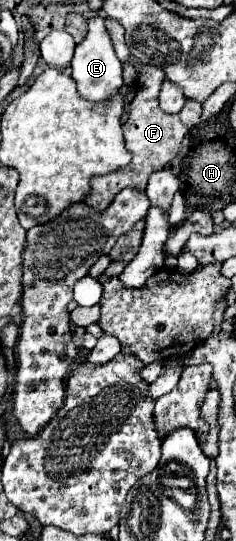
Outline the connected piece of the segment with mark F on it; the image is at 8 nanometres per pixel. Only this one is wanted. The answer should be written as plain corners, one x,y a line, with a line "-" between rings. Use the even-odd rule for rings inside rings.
124,64
124,82
126,80
134,80
138,86
142,86
134,100
128,104
128,118
124,122
124,138
126,138
126,150
132,152
132,162
128,166
124,166
120,172
112,172
112,174
104,174
104,176
94,176
92,178
92,190
90,196
84,200
90,208
102,212
106,210
114,196
124,190
124,188
138,188
138,190
146,190
148,184
148,176
154,170
164,168
170,160
176,158
176,154
180,152
180,144
184,140
184,136
196,126
200,124
200,114
202,114
202,105
188,99
184,108
178,114
166,114
160,110
158,106
158,92
162,86
162,80
166,78
162,68
158,66
142,66
140,72
136,72
136,64

